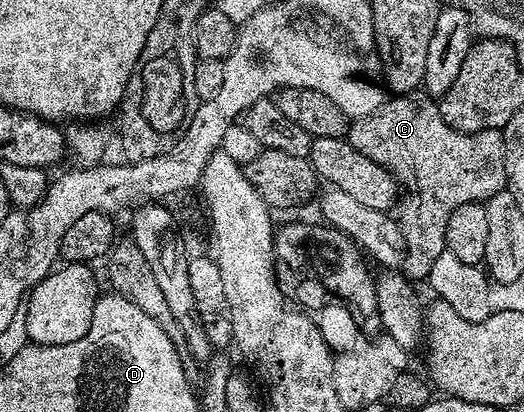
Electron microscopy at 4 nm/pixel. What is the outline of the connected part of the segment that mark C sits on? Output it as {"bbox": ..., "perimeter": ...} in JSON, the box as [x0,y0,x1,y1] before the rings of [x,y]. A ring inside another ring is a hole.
{"bbox":[347,96,506,280],"perimeter":[[[393,96],[382,102],[374,114],[354,118],[349,123],[347,140],[356,150],[363,152],[375,164],[388,166],[403,191],[400,203],[399,225],[405,238],[405,256],[403,273],[410,280],[428,279],[432,265],[445,249],[447,220],[459,204],[468,202],[484,203],[500,190],[506,189],[505,181],[505,136],[501,130],[484,130],[474,134],[465,134],[451,128],[443,120],[440,105],[429,96]]]}

